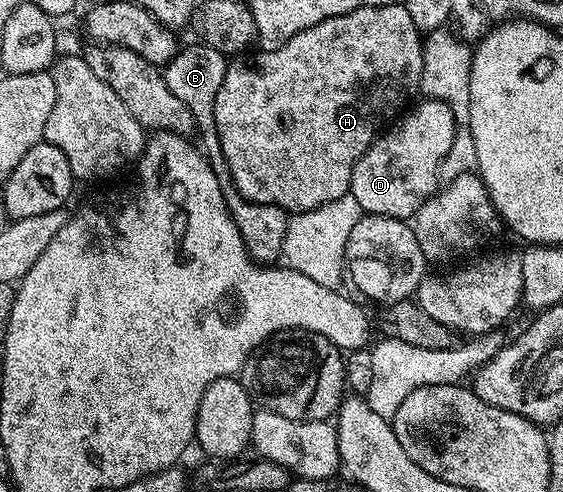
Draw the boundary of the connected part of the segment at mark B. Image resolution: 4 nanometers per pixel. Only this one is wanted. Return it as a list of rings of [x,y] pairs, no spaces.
[[[194,43],[180,48],[172,61],[162,66],[161,72],[169,91],[189,107],[195,120],[197,137],[203,140],[201,152],[207,158],[209,167],[213,167],[213,175],[217,175],[217,183],[221,187],[221,195],[231,212],[237,231],[241,231],[241,239],[247,248],[247,254],[256,263],[275,263],[282,258],[285,231],[289,220],[288,214],[276,205],[258,205],[246,201],[237,191],[233,183],[233,175],[229,175],[229,163],[225,163],[225,151],[221,151],[221,139],[217,135],[217,123],[213,119],[213,103],[217,99],[217,91],[221,91],[221,79],[225,79],[228,58],[221,51],[202,43]]]

